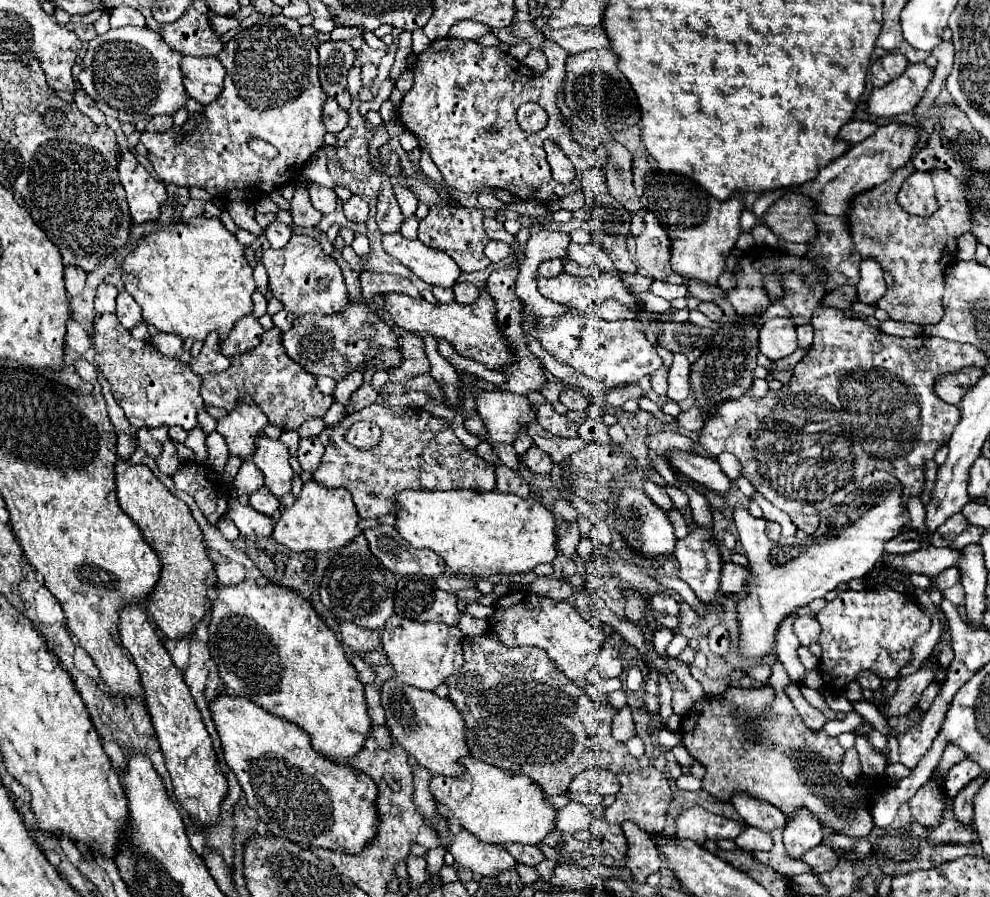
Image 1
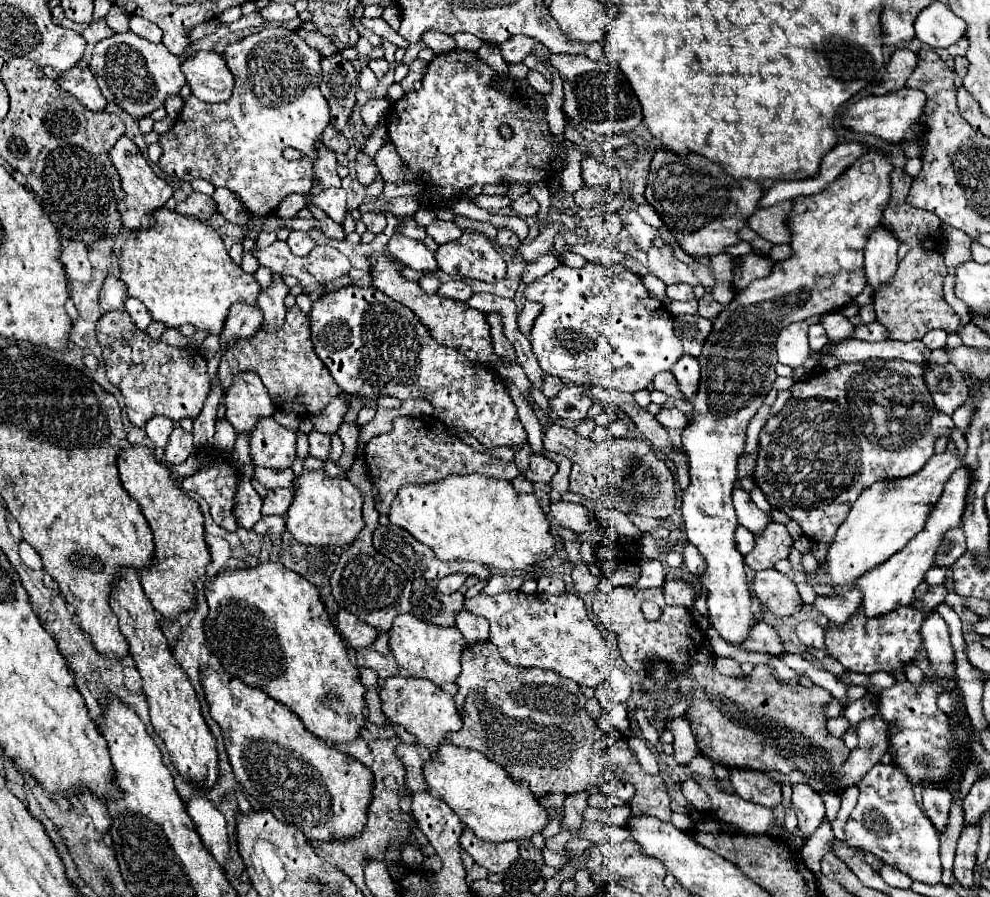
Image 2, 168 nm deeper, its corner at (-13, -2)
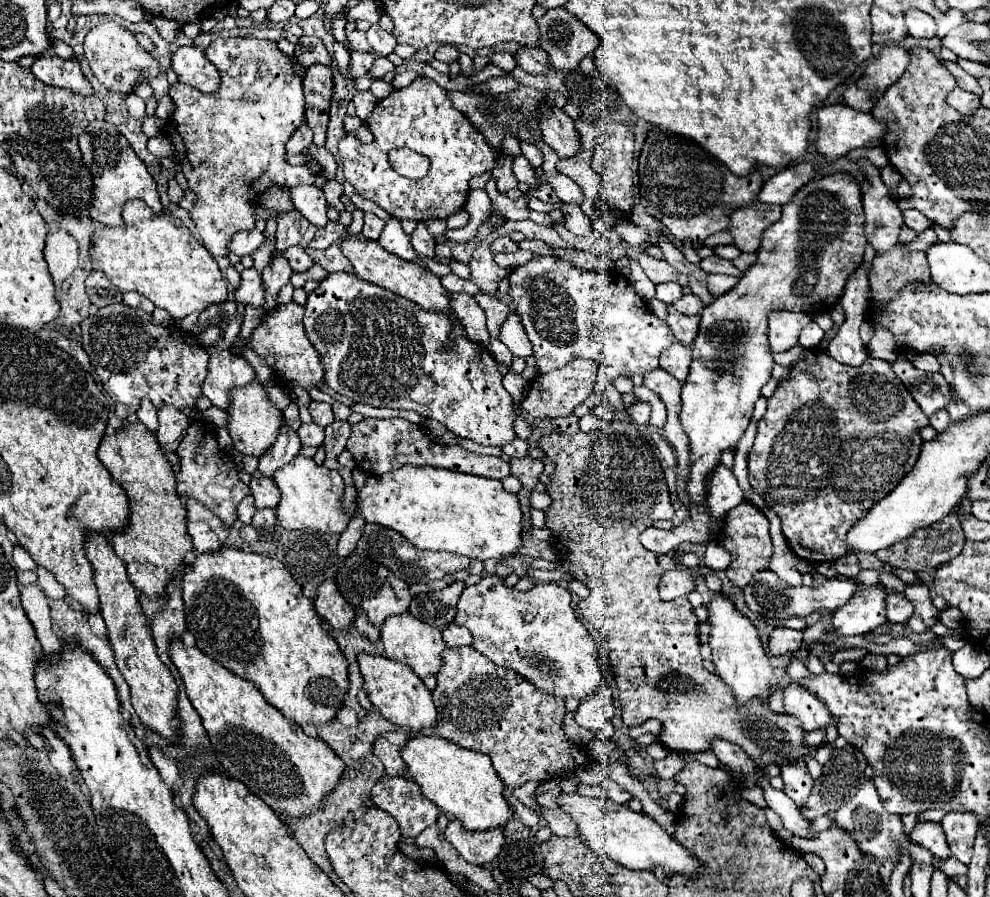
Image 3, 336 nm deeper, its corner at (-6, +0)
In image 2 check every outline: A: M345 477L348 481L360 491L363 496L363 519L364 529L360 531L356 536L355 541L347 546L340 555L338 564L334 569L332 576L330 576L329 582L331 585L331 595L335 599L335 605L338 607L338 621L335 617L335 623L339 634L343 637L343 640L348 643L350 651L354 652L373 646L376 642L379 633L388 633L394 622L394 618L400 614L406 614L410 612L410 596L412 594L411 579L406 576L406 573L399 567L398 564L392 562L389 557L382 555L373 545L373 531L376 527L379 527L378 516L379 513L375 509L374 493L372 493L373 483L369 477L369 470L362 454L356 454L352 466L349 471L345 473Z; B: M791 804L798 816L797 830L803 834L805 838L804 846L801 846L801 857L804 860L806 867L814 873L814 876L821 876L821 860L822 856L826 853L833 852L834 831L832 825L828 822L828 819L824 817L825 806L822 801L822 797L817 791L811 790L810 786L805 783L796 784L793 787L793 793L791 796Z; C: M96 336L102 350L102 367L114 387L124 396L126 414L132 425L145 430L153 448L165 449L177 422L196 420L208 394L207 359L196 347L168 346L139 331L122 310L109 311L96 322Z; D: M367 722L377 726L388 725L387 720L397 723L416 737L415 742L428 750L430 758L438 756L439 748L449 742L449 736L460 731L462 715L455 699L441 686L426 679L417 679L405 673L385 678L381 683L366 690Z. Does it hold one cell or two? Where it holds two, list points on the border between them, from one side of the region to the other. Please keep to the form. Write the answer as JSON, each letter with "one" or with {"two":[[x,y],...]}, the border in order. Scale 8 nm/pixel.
{"A":{"two":[[338,608],[341,607],[348,610],[379,632]]},"B":{"two":[[826,819],[817,827],[813,835],[806,839]]},"C":{"two":[[176,422],[166,416],[156,415],[141,428]]},"D":{"two":[[381,683],[379,690],[380,708],[387,719]]}}

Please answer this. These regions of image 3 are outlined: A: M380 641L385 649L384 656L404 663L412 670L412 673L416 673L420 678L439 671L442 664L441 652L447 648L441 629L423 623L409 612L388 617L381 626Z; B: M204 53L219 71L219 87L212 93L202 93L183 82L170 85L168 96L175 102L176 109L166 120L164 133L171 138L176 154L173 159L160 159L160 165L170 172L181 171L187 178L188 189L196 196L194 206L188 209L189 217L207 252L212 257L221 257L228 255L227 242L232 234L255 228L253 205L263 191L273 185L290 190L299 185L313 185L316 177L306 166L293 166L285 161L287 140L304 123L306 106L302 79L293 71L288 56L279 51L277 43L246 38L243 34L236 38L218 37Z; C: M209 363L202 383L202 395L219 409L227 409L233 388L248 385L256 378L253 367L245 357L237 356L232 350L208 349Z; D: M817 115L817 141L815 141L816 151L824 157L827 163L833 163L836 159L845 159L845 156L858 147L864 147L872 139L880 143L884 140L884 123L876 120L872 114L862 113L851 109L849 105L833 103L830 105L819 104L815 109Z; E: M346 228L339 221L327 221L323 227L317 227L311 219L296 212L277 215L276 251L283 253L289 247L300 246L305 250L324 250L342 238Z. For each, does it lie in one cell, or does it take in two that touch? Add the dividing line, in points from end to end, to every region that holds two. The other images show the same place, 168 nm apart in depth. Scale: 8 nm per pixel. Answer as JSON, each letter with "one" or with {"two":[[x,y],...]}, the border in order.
{"A":"one","B":"one","C":"one","D":"one","E":"one"}

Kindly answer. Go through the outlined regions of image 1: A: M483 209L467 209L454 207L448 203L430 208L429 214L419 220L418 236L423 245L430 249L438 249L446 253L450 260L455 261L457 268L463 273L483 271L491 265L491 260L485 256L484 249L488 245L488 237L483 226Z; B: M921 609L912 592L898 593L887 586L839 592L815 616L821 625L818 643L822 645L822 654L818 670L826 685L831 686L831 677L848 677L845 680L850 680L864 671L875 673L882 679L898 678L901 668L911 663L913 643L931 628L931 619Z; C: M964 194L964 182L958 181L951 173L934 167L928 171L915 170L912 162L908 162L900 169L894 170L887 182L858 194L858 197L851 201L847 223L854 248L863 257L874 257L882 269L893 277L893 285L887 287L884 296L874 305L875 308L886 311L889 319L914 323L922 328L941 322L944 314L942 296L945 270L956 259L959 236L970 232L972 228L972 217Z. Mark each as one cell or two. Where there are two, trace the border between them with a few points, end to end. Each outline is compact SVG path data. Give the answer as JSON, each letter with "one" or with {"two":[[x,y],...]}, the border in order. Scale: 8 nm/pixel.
{"A":"one","B":"one","C":{"two":[[930,170],[937,209],[928,216],[911,214],[896,202],[901,184],[915,171]]}}

